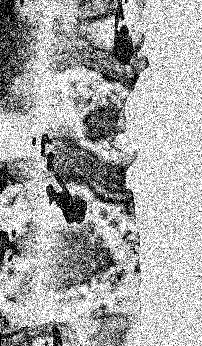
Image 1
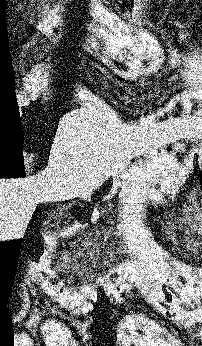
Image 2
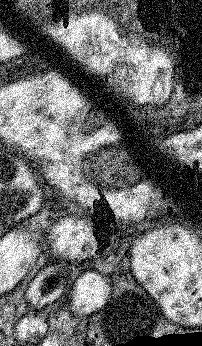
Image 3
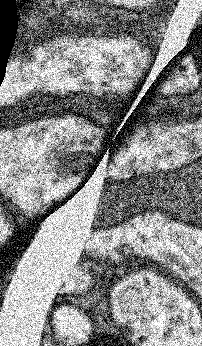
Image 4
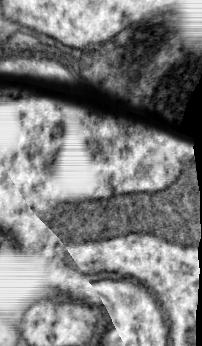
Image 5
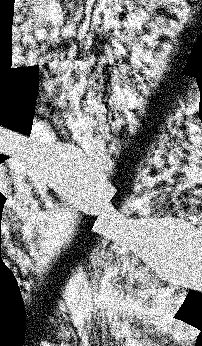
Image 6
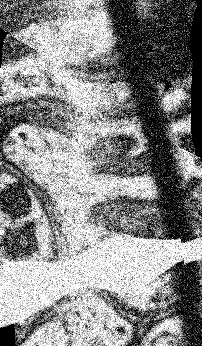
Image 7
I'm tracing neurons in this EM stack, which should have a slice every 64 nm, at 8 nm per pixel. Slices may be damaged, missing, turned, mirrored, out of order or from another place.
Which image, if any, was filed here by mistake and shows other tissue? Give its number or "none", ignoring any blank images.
6

